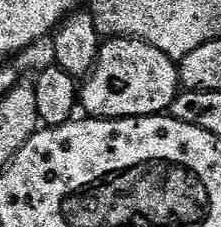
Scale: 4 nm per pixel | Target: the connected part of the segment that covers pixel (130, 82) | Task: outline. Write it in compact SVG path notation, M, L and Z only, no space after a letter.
M111 38L102 45L91 73L80 87L79 106L91 118L151 118L164 115L172 107L178 93L179 66L174 59L138 38Z

